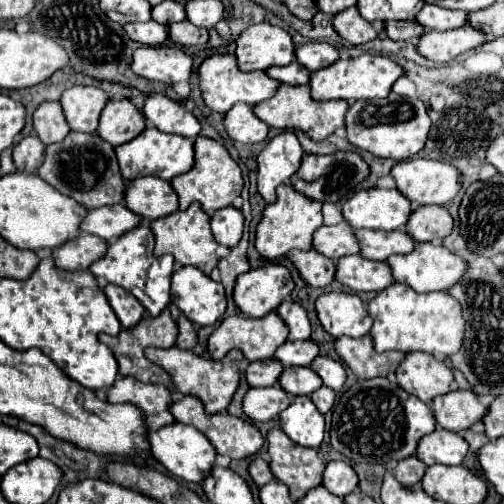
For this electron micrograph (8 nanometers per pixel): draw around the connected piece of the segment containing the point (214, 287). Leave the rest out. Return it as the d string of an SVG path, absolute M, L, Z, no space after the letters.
M178 267L170 287L172 303L194 323L214 325L226 311L226 295L222 283L212 281L196 267Z

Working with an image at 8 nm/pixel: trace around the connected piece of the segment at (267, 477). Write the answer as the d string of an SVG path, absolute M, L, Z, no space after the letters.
M254 457L252 459L252 463L248 465L248 473L250 473L250 477L254 479L254 483L258 487L262 487L262 485L266 485L266 483L270 483L274 479L268 463L262 457Z

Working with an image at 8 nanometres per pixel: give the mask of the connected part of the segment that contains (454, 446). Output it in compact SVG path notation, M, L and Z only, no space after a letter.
M436 429L420 439L416 457L424 465L436 465L436 463L460 465L466 451L468 451L468 443L464 441L464 437L460 437L454 431Z

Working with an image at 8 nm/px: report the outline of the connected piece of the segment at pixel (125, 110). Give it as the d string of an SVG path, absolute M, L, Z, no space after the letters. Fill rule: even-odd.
M110 99L100 115L100 125L96 133L104 141L112 143L112 147L118 147L138 137L144 127L144 115L128 99Z

